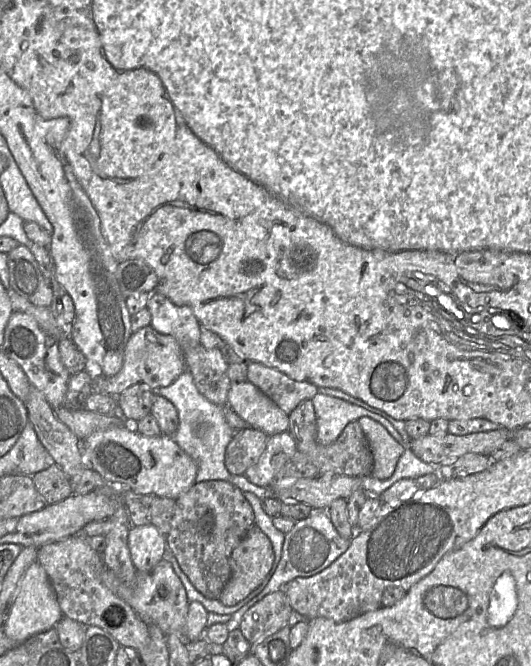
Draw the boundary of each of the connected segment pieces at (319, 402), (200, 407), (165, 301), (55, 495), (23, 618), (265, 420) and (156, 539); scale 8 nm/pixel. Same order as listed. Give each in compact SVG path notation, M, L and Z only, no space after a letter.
M318 392L314 396L314 398L312 399L312 403L317 420L317 441L321 445L330 445L334 443L348 423L352 421L358 421L358 419L361 417L369 417L386 428L391 436L406 448L406 442L402 435L391 424L391 422L387 421L382 416L374 414L361 406L354 405L341 398L325 395L321 392Z
M187 368L172 384L155 391L177 409L179 426L173 439L196 462L198 466L196 482L210 480L229 482L231 473L225 466L225 452L235 430L226 422L224 408L210 402L199 392L193 376Z
M154 290L149 295L147 308L151 313L151 326L161 334L174 337L180 345L184 357L185 351L201 344L200 323L190 307L175 305L166 296Z
M56 463L32 475L32 480L37 492L47 504L60 502L74 491L72 480Z
M36 561L26 571L15 601L6 617L4 632L13 645L19 645L30 637L55 627L64 617L46 570Z
M248 380L232 382L228 391L228 405L251 427L268 436L289 429L288 414Z
M152 525L133 526L128 534L131 560L137 572L147 572L165 558L167 538Z

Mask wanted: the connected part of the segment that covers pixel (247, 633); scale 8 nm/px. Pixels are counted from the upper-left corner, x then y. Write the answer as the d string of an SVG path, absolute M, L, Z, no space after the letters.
M284 591L269 593L247 609L239 630L254 645L288 625L292 611Z

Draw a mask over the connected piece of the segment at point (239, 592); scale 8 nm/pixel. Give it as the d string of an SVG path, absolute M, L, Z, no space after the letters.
M254 525L232 551L231 577L218 600L224 605L233 606L248 596L249 600L255 597L273 575L277 567L277 565L274 564L274 559L275 555L271 541L258 526Z

